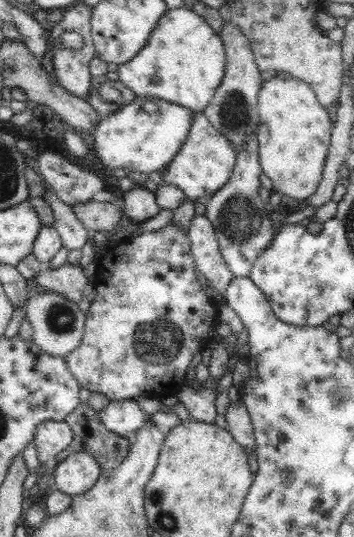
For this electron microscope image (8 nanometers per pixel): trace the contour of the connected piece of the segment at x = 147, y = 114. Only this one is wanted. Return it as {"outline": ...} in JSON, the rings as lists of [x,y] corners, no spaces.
{"outline":[[[140,97],[130,104],[125,105],[120,111],[103,117],[100,125],[95,129],[92,137],[95,139],[95,154],[105,165],[112,169],[129,169],[142,173],[154,173],[167,169],[182,151],[184,144],[189,140],[196,111],[171,101],[158,97]]]}

